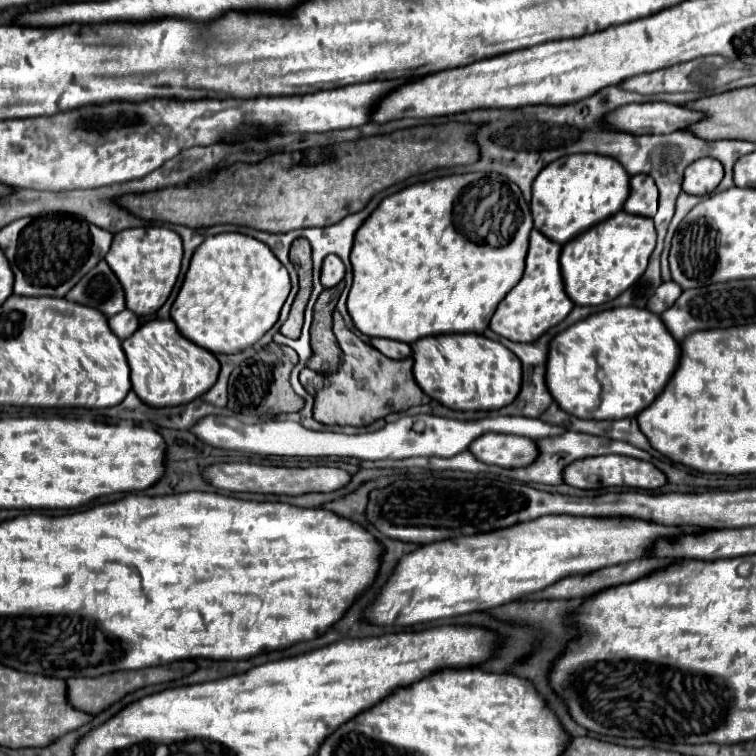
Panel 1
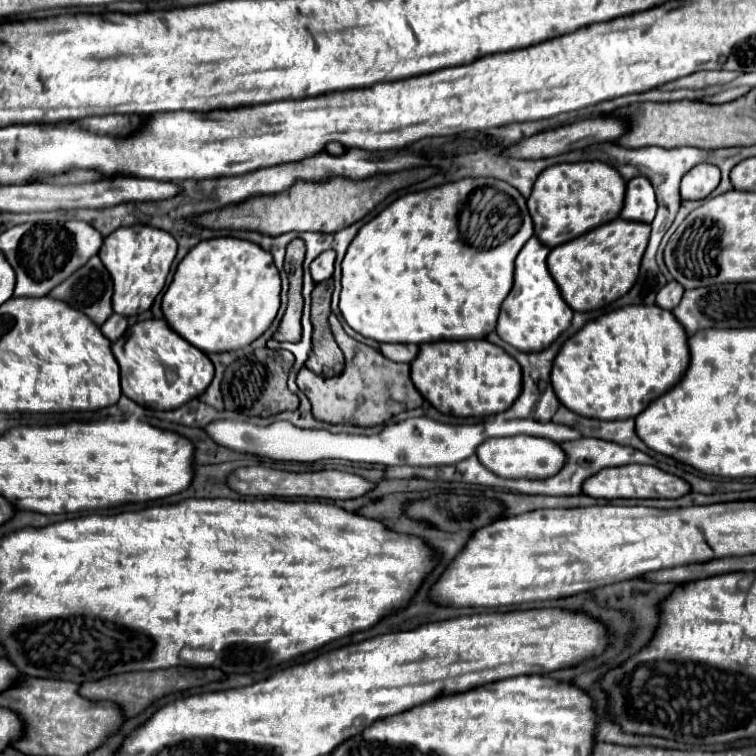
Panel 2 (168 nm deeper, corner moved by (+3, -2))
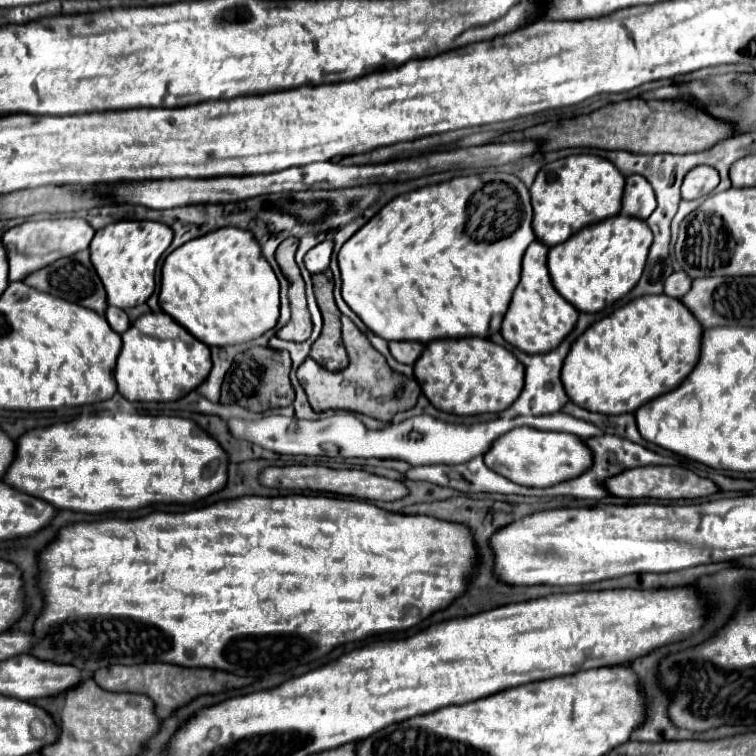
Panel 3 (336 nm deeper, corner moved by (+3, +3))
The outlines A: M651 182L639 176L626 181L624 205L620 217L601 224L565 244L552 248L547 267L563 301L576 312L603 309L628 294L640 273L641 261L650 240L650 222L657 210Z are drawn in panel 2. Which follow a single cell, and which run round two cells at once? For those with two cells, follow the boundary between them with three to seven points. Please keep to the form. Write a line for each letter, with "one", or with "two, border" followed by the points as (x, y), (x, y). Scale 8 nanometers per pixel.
A: two, border (619, 217), (634, 220), (649, 224)

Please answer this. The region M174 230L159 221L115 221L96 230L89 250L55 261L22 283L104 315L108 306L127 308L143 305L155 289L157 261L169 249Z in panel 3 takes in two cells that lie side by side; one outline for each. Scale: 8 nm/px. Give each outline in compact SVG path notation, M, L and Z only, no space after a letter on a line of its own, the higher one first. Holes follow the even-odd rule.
M115 221L96 230L89 246L90 258L105 286L108 306L127 308L143 305L155 289L157 261L169 249L174 230L159 221Z
M89 250L79 251L71 257L64 257L55 261L39 272L31 273L22 283L37 291L50 294L86 309L92 309L99 315L104 315L108 308L107 293L90 258Z

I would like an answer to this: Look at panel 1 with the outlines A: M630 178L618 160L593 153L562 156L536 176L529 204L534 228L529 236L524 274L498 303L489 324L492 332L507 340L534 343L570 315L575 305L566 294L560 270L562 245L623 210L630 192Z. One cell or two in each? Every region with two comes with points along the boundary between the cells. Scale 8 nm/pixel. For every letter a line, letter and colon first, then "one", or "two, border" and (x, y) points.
A: two, border (534, 228), (537, 228), (544, 235), (561, 245)

